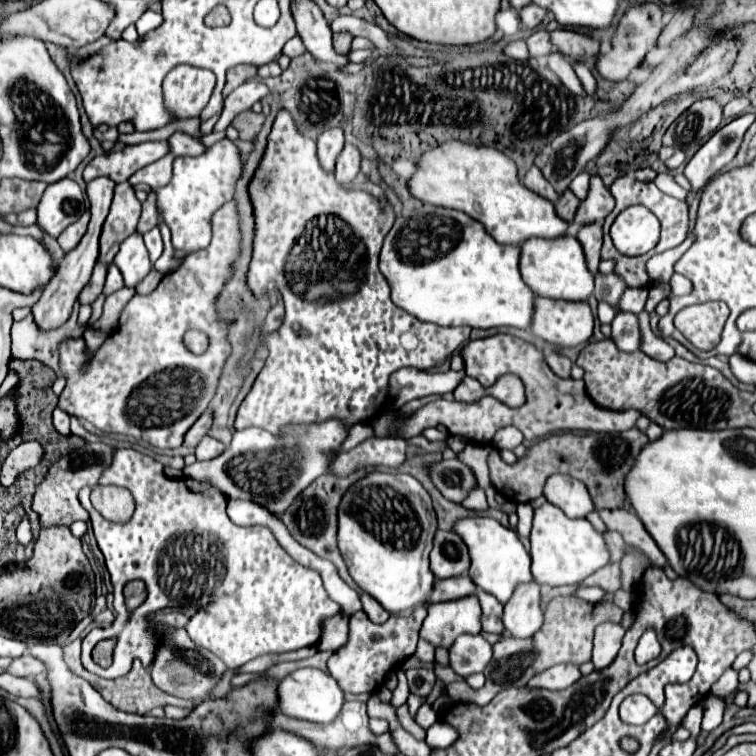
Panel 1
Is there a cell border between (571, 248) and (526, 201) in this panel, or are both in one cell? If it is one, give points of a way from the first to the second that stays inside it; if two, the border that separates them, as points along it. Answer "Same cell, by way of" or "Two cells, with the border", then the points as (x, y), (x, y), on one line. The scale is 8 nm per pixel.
Two cells, with the border (520, 246), (523, 245), (523, 243), (525, 243), (527, 239), (541, 238), (551, 240), (558, 239), (564, 237), (565, 235), (568, 235)

